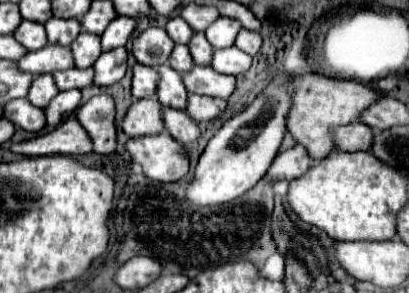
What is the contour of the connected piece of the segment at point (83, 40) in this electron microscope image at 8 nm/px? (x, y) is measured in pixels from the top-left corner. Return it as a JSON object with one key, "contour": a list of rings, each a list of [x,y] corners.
{"contour":[[[80,32],[78,38],[70,44],[70,50],[72,50],[72,56],[74,56],[74,64],[78,68],[90,68],[94,64],[94,60],[102,54],[100,36]]]}

